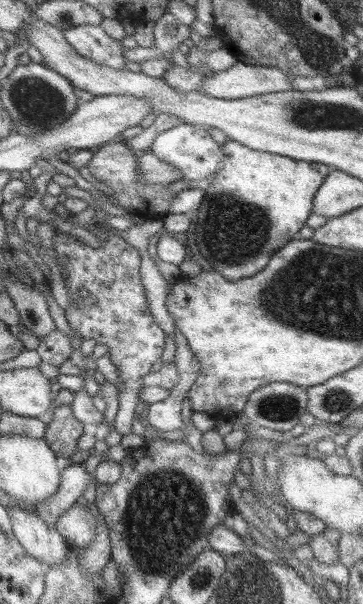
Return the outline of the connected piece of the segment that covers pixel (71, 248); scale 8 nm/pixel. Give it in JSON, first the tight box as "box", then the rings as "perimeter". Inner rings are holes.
{"box":[52,226,165,436],"perimeter":[[[98,226],[102,239],[101,248],[92,248],[63,233],[52,236],[52,249],[56,260],[62,264],[67,281],[67,307],[64,316],[68,326],[82,339],[89,338],[107,348],[107,356],[117,369],[118,409],[113,419],[113,428],[119,436],[132,433],[133,408],[140,402],[141,379],[163,352],[165,334],[153,320],[139,278],[140,256],[119,235]],[[83,288],[87,294],[81,298],[77,291]]]}

